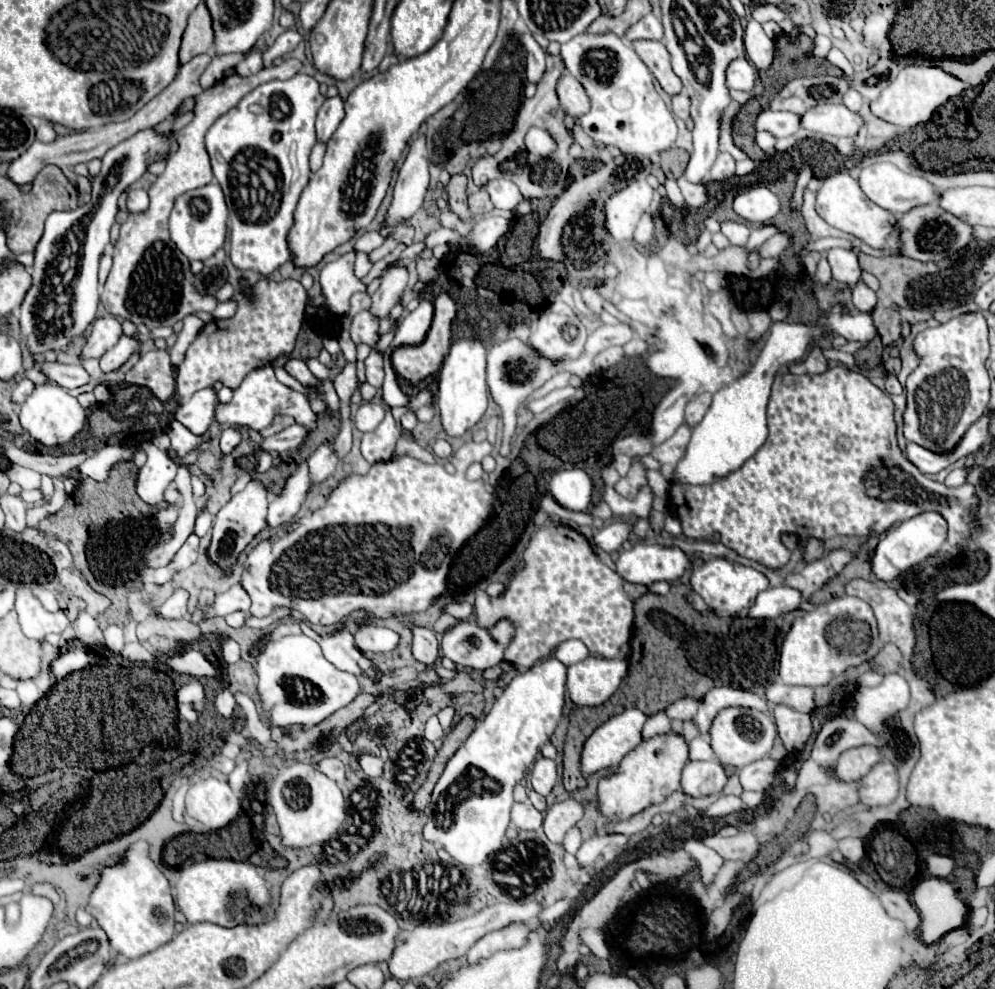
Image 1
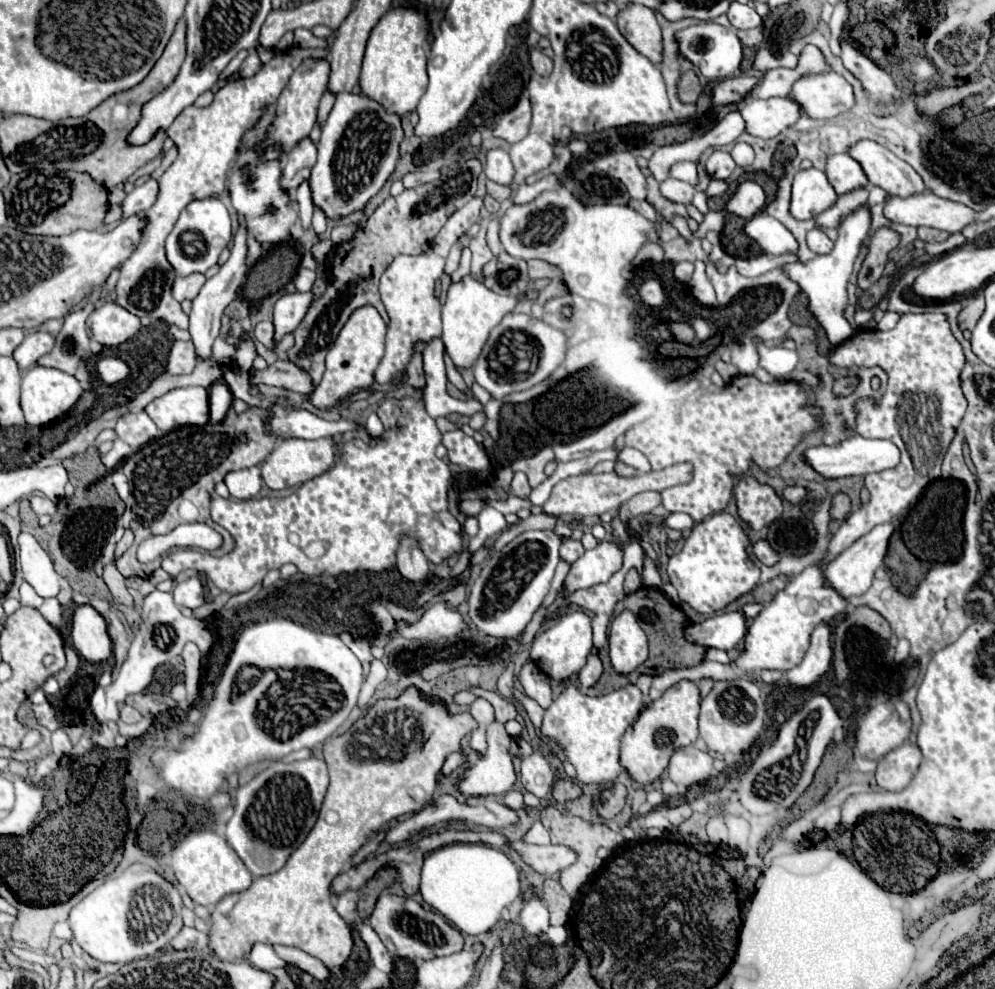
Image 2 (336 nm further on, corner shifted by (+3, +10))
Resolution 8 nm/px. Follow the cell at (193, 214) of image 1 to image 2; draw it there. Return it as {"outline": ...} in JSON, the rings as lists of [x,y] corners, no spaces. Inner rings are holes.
{"outline":[[[218,197],[190,201],[184,207],[184,211],[180,213],[172,233],[166,239],[166,255],[168,255],[170,265],[176,269],[176,273],[180,273],[180,275],[206,273],[206,269],[216,265],[218,255],[232,241],[232,225],[230,223],[232,223],[230,213]]]}

